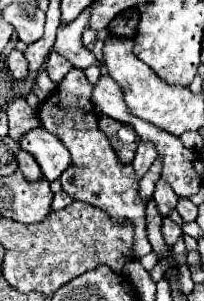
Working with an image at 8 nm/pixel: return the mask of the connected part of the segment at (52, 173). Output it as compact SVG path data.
M42 127L26 131L18 143L24 151L34 155L48 181L58 179L62 171L70 165L70 153L66 151L66 147L60 143L58 137L44 131Z

